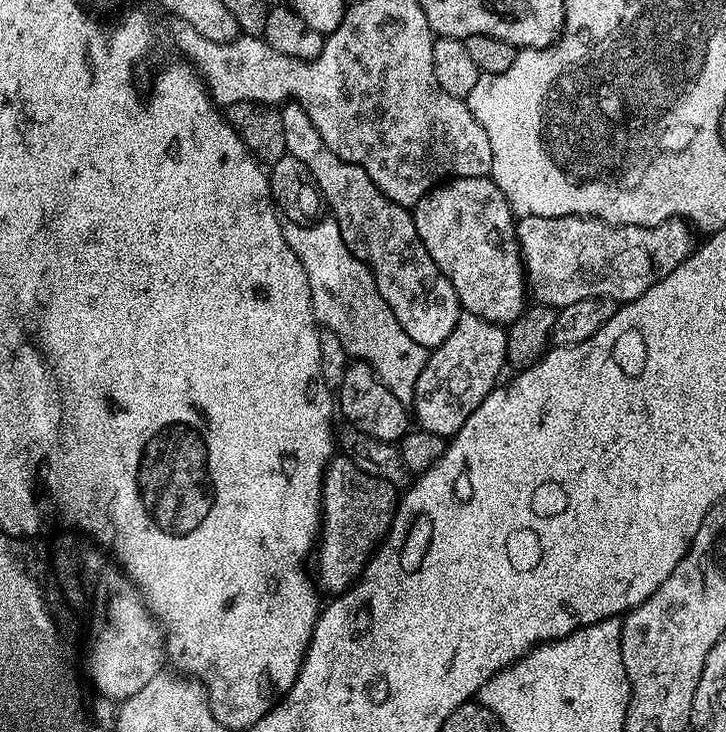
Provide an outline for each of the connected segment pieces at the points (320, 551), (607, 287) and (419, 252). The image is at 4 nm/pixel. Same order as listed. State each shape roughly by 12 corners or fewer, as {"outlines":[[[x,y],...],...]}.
{"outlines":[[[343,454],[320,483],[318,584],[360,579],[397,489]],[[519,217],[526,284],[557,310],[637,300],[693,229]],[[299,104],[287,155],[402,330],[429,350],[462,311],[411,211],[338,158]]]}

